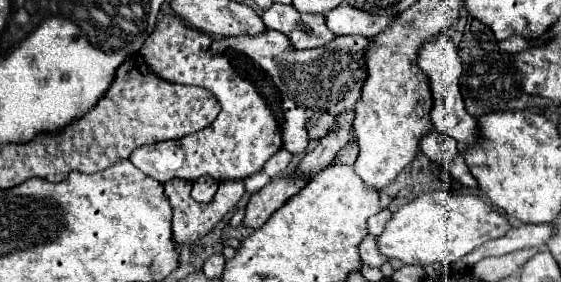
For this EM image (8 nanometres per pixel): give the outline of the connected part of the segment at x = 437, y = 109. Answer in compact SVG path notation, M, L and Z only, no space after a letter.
M442 32L434 40L422 44L422 48L418 50L418 68L422 68L422 72L428 74L428 82L430 82L430 90L432 90L432 98L434 98L434 106L430 112L434 126L440 132L452 136L462 146L472 144L478 138L478 124L464 108L460 90L458 90L458 78L462 74L460 56L456 52L454 42L446 36L446 32Z

